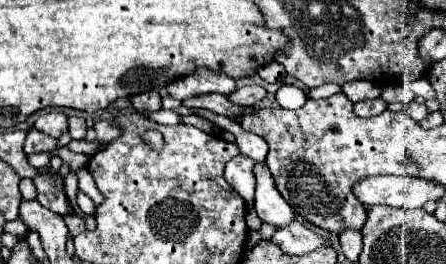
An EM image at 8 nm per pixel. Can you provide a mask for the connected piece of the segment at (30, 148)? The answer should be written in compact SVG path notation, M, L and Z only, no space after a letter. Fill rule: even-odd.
M31 128L27 132L25 144L23 144L25 154L35 154L35 152L53 152L57 150L57 140L51 136L45 136L41 132L37 132L35 128Z

